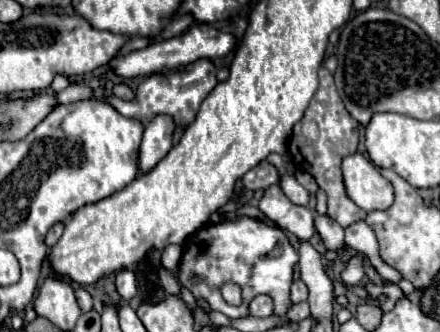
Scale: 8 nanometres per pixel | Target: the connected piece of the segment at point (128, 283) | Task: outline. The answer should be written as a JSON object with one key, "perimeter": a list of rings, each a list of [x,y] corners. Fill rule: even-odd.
{"perimeter":[[[121,270],[121,272],[117,274],[115,286],[117,286],[117,292],[121,294],[121,298],[125,298],[125,300],[133,298],[133,296],[135,296],[135,290],[137,290],[133,272],[129,272],[129,270]]]}

